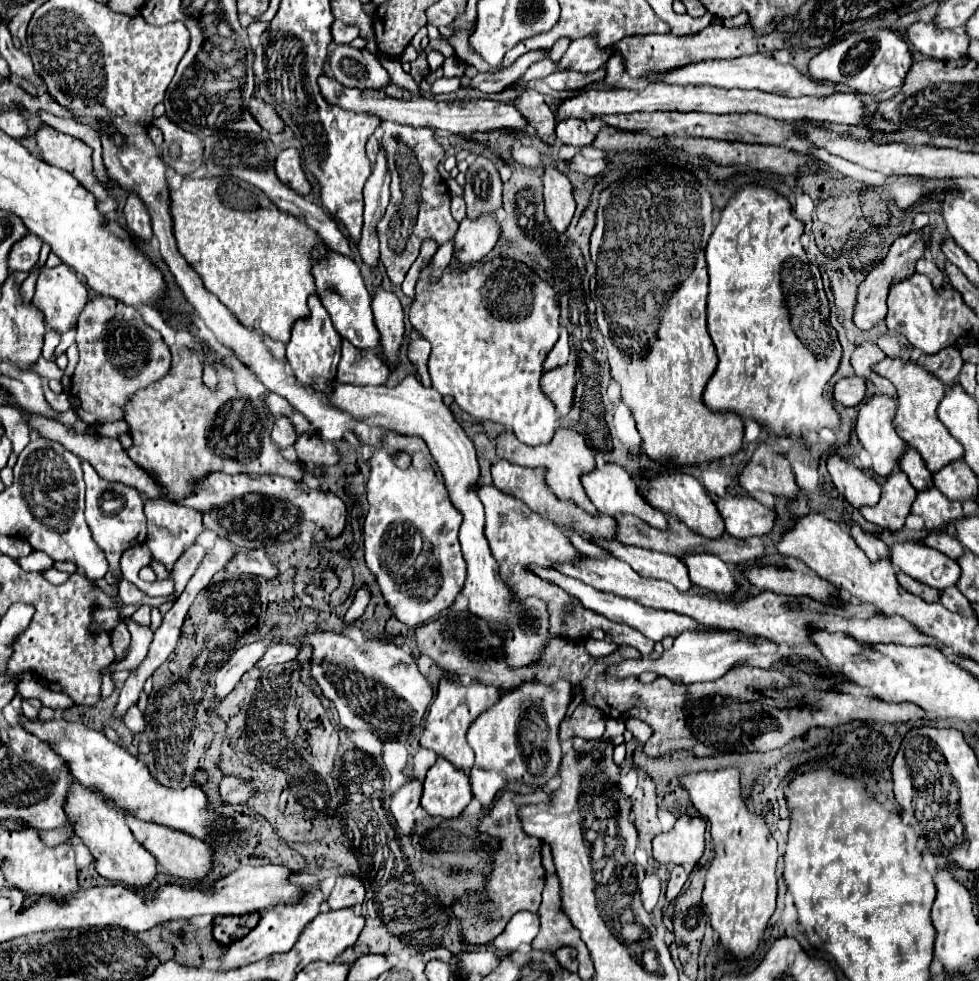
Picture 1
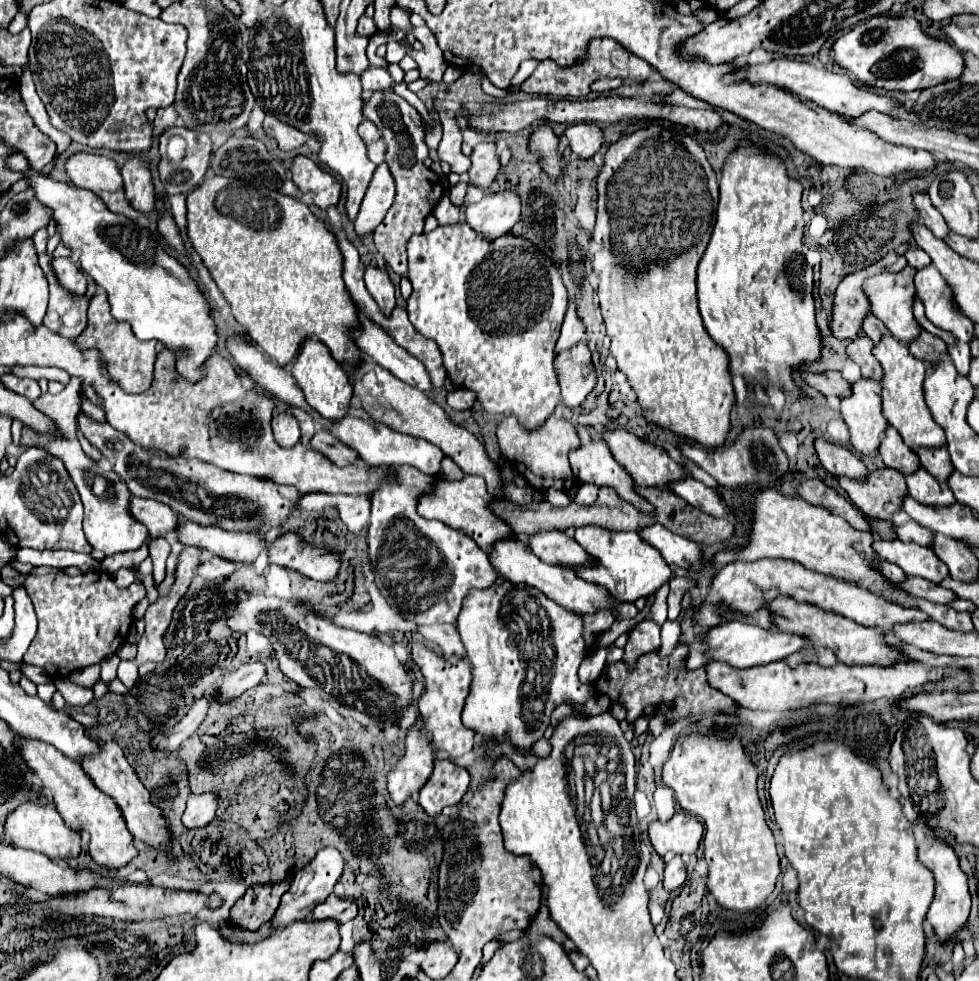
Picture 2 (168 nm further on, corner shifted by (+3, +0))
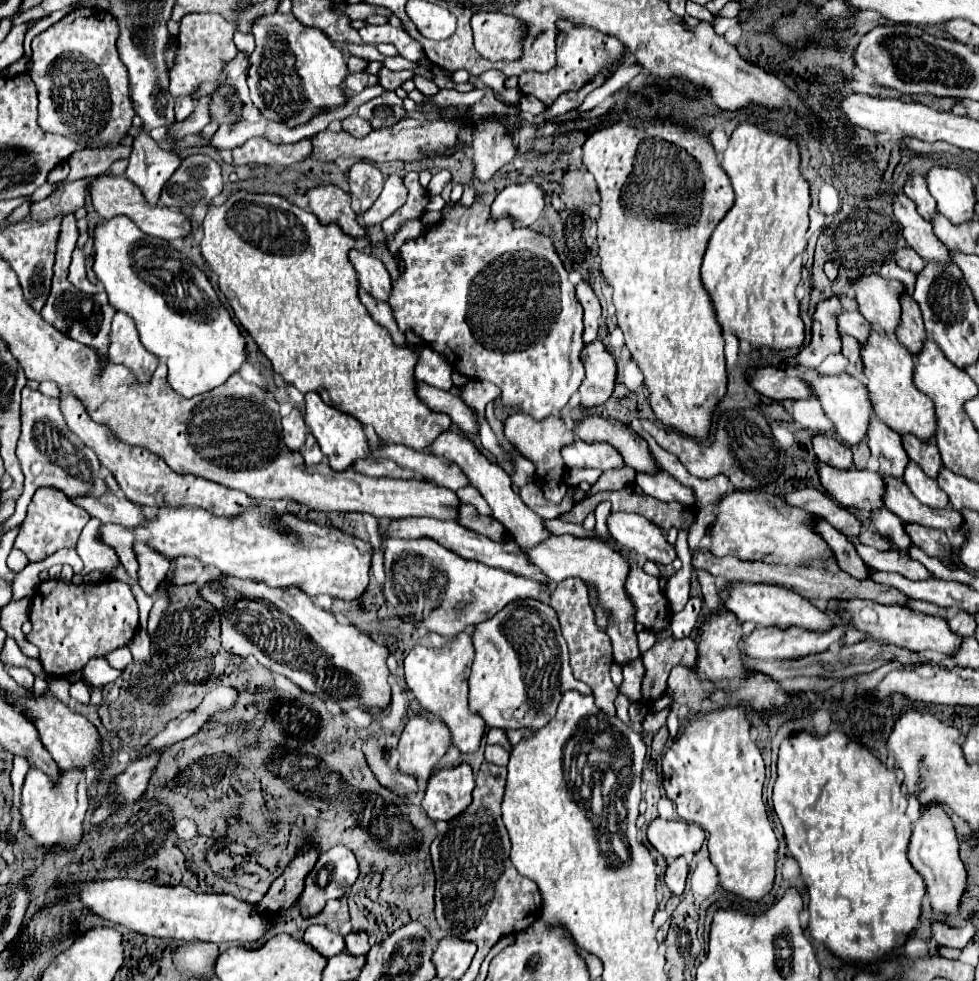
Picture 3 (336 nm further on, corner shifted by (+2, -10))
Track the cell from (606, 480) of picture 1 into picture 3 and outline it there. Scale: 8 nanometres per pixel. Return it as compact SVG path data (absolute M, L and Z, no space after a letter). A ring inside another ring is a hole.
M575 440L571 446L565 446L561 454L567 468L597 468L607 472L625 466L621 454L611 444L587 444Z

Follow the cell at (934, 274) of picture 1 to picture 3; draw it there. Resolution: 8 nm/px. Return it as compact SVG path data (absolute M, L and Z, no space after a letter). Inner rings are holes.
M903 248L903 250L899 250L899 252L895 254L895 262L897 262L901 268L911 270L911 272L915 272L915 274L919 274L919 272L925 268L925 264L927 264L913 248Z

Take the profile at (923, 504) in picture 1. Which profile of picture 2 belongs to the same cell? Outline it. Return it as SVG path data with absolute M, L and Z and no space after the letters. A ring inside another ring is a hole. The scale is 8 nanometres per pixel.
M924 468L906 476L906 486L908 486L908 494L914 500L928 506L946 506L956 502L952 490L946 484L940 484L930 472L924 472Z

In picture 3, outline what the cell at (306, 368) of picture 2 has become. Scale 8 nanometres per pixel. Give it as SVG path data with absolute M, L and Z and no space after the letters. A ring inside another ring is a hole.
M307 392L305 394L305 424L317 438L321 452L329 456L329 466L333 470L347 470L357 458L365 458L369 454L369 442L363 434L363 424L357 422L351 414L343 414L341 410L327 406L321 400L319 392Z

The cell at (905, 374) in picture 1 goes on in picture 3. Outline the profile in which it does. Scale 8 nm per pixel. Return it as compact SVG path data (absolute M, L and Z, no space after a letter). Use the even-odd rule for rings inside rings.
M871 332L869 342L863 346L863 364L865 364L865 384L871 392L875 416L885 422L897 434L913 434L923 440L931 440L935 434L935 410L933 402L913 386L913 366L915 360L911 352L901 346L895 338L881 336Z

